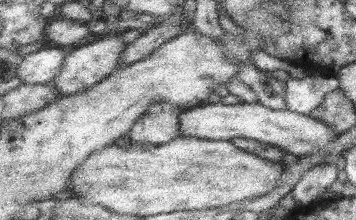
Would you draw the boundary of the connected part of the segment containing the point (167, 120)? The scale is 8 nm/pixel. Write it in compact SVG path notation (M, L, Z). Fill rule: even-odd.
M153 103L131 130L132 143L165 144L181 137L182 108L169 103Z

